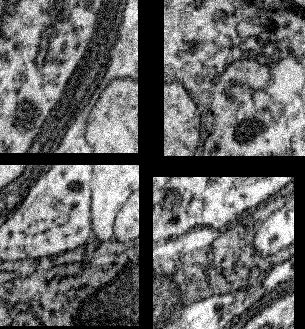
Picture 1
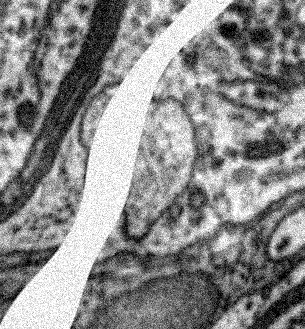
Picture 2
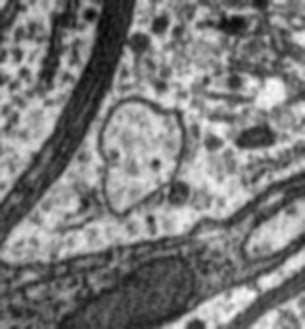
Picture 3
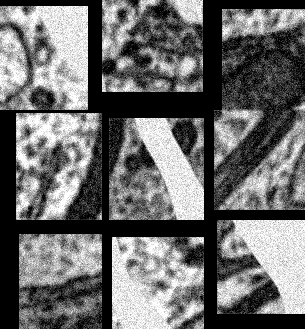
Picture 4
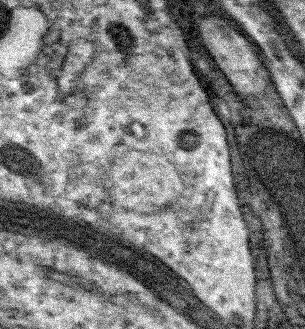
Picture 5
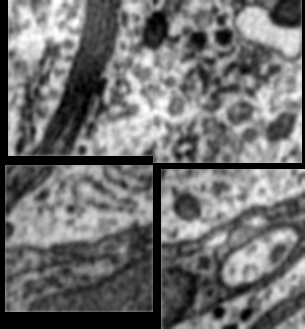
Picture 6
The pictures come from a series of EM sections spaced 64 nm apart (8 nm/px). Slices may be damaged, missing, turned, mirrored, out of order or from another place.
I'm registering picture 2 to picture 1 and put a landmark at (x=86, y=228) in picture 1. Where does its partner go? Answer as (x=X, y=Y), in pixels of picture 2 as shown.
(x=116, y=239)

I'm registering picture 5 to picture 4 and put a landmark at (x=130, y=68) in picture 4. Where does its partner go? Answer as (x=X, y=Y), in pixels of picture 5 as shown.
(x=79, y=99)

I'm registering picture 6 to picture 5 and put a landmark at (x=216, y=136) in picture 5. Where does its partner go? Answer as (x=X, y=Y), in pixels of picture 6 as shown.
(x=189, y=232)

